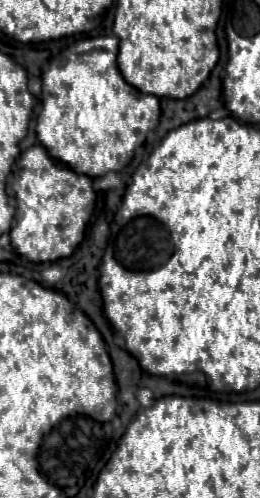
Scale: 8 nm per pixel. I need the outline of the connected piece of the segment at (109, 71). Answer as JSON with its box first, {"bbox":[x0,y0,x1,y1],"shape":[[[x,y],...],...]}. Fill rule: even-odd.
{"bbox":[37,36,159,178],"shape":[[[97,36],[85,38],[64,49],[57,58],[51,60],[49,70],[43,74],[43,94],[41,94],[41,114],[37,116],[37,140],[45,146],[53,160],[59,160],[77,174],[89,178],[105,176],[107,172],[117,172],[133,158],[133,152],[143,145],[149,130],[157,126],[159,120],[159,98],[143,96],[137,88],[129,86],[117,68],[117,36]]]}

